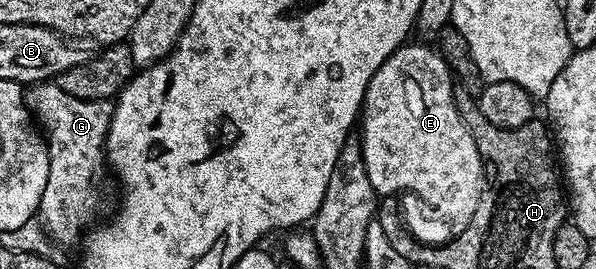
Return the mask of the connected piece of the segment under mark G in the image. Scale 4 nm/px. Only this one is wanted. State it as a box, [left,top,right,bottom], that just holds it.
[26,80,113,246]

